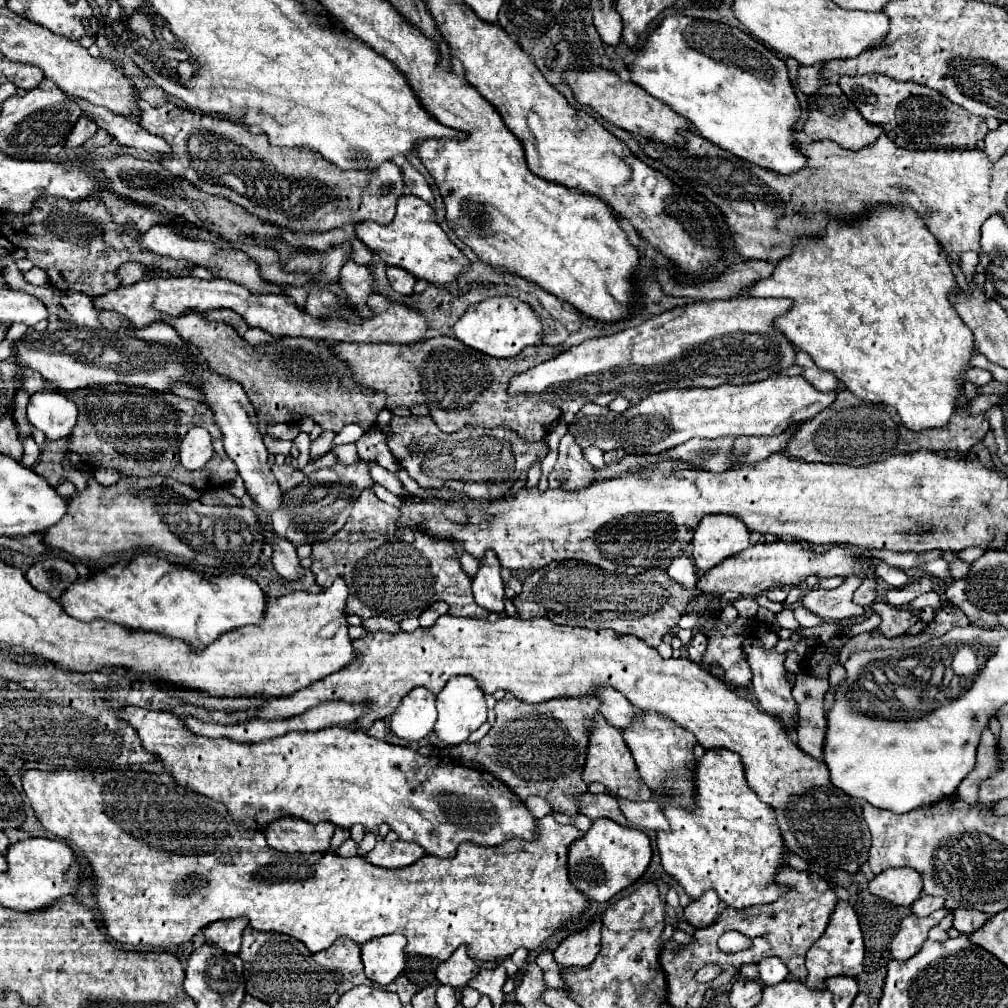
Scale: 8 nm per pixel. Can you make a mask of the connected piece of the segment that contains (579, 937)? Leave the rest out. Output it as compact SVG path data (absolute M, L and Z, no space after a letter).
M600 921L564 939L554 951L554 959L562 969L588 967L600 951Z

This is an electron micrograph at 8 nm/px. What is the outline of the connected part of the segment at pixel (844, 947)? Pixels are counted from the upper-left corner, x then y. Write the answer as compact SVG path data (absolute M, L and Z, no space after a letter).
M838 899L826 931L806 953L806 969L808 969L806 985L810 989L824 989L824 981L834 975L856 977L858 973L862 973L862 969L864 969L864 939L862 939L856 911L850 907L848 901Z

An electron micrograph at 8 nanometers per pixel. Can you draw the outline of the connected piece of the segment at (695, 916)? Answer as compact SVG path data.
M712 889L704 891L702 897L690 901L690 905L684 907L684 917L686 921L694 927L694 929L700 929L700 927L708 927L712 925L712 921L716 921L716 915L718 915L718 897Z

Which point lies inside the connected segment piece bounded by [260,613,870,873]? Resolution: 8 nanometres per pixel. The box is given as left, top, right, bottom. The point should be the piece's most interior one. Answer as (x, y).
(537, 660)

